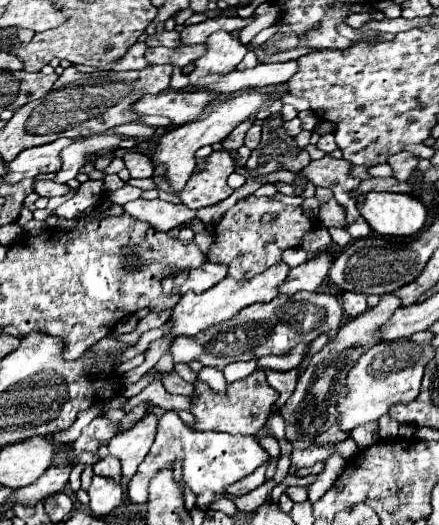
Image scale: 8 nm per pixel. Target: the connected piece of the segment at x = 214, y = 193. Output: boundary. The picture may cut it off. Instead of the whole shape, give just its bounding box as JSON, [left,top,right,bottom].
[174,151,234,207]

